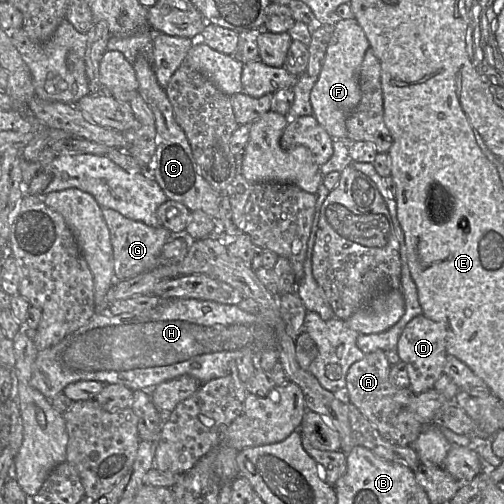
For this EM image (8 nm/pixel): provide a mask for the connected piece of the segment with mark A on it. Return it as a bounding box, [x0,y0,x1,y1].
[345,349,424,446]

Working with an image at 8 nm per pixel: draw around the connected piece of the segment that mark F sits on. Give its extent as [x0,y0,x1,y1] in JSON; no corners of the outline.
[310,19,370,141]

